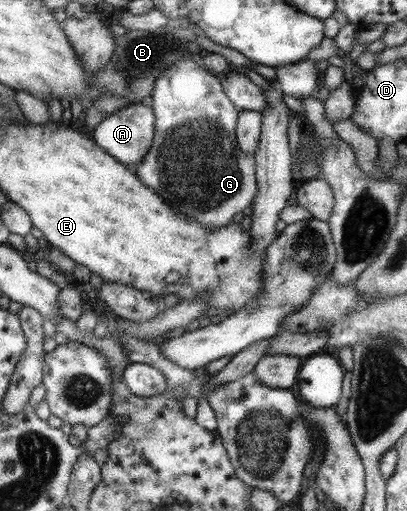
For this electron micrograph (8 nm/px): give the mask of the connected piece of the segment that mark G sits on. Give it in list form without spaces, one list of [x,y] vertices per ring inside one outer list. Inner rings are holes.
[[[179,56],[183,60],[164,66],[162,75],[155,80],[151,97],[154,116],[152,146],[144,154],[141,164],[132,168],[137,178],[155,194],[191,220],[202,224],[207,230],[220,228],[229,223],[229,218],[247,208],[256,196],[256,164],[254,156],[246,155],[235,142],[237,110],[228,95],[221,92],[217,78],[205,72],[197,59]]]

